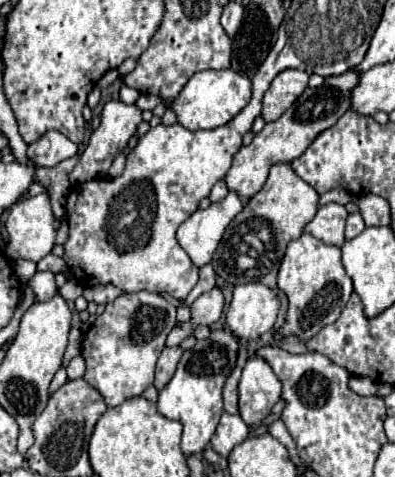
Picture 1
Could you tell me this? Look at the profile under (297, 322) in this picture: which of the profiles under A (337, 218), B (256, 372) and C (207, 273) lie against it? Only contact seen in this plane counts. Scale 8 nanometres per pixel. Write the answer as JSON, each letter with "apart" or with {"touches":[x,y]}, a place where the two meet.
{"A":{"touches":[321,240]},"B":"apart","C":"apart"}

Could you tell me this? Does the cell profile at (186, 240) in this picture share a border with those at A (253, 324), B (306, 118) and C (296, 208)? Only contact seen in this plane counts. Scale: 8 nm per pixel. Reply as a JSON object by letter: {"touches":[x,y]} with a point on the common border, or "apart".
{"A":"apart","B":{"touches":[238,194]},"C":{"touches":[225,230]}}

